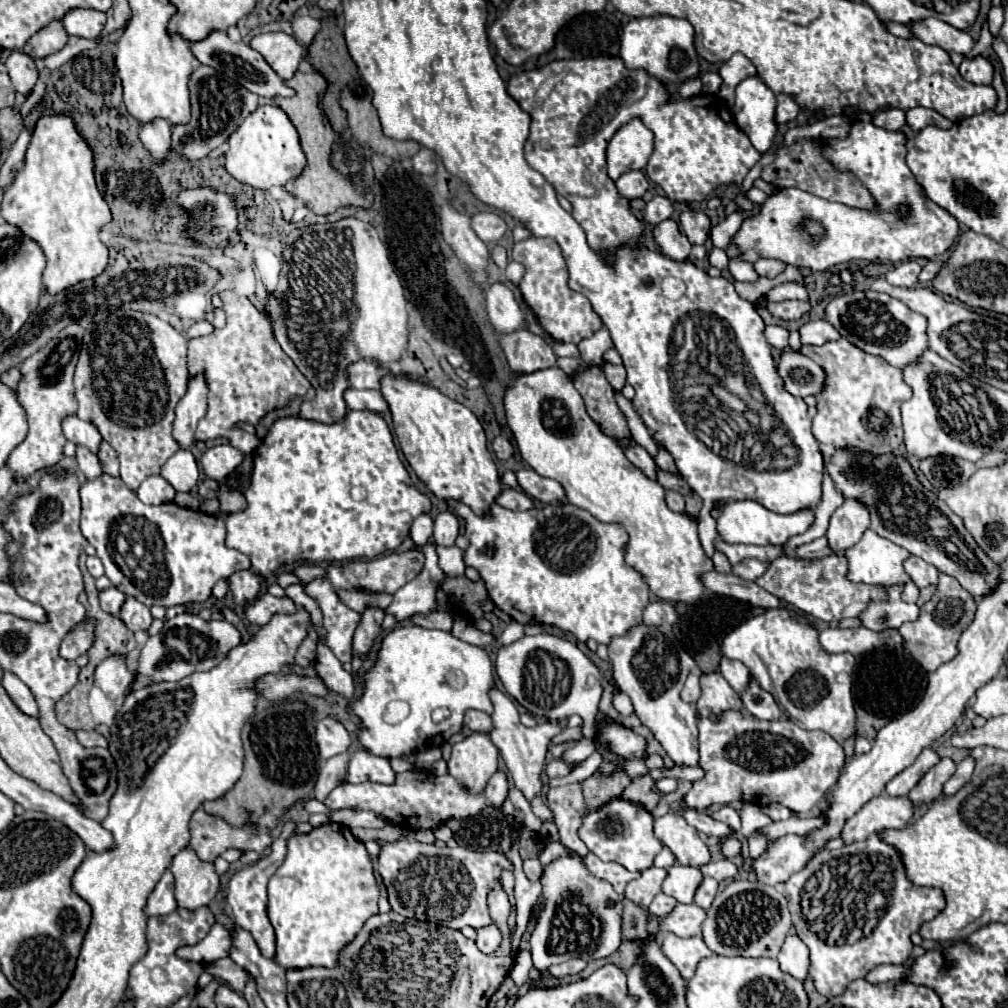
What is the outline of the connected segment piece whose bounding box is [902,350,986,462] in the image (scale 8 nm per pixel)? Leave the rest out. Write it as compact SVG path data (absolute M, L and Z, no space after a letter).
M926 350L926 354L918 362L914 362L914 366L906 366L906 370L904 370L904 380L906 380L908 386L912 386L912 398L902 404L902 422L904 422L906 452L908 452L908 456L914 456L916 460L924 460L924 458L946 454L946 456L960 456L964 460L976 462L976 460L980 460L986 454L986 450L981 445L951 438L942 429L938 406L934 404L934 398L930 394L930 376L932 374L940 374L940 372L942 374L952 374L952 376L962 376L964 374L960 368L952 366L950 362L946 362L944 358L940 358L932 350Z

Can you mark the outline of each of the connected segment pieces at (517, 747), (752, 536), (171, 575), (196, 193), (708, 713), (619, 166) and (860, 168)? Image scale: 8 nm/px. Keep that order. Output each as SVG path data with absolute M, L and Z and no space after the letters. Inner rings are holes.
M490 688L490 700L494 704L494 712L492 712L492 722L494 722L494 730L490 734L490 740L496 744L496 748L500 750L516 788L526 796L528 802L532 802L534 798L544 794L544 782L542 782L542 772L544 772L544 760L546 760L546 750L550 740L560 732L560 726L552 724L552 722L544 722L538 724L536 728L526 728L520 724L518 720L518 710L512 704L512 700L508 696L504 696L500 690Z
M738 500L738 502L728 502L722 506L722 514L718 518L718 532L730 544L766 546L766 544L784 544L792 536L804 534L812 524L814 524L812 508L798 510L794 514L774 514L754 500Z
M110 474L84 482L80 486L80 498L80 530L96 548L96 554L106 568L106 576L126 596L134 596L146 606L158 604L172 608L206 602L218 580L250 566L250 560L242 552L224 546L226 526L220 516L184 508L176 502L158 506L142 504L136 492Z
M210 188L184 190L178 196L178 202L190 210L192 216L186 236L196 238L204 246L224 246L226 242L238 242L238 216L228 194Z
M702 672L700 688L702 688L702 694L698 698L698 714L700 716L718 718L724 710L742 708L740 696L718 672L708 672L708 674Z
M640 118L628 120L608 144L608 176L616 180L626 170L642 170L652 154L654 134Z
M856 122L852 124L850 134L844 140L826 140L822 144L822 150L826 158L838 168L838 170L850 170L854 172L864 186L872 192L874 200L880 206L880 212L868 212L868 210L856 210L848 208L838 202L828 202L824 198L818 198L810 192L804 192L800 188L782 188L774 196L770 196L758 214L752 218L746 218L742 222L742 228L738 234L730 240L726 254L728 258L738 258L746 262L756 262L758 258L776 258L784 264L792 264L798 268L812 268L812 270L828 270L848 260L884 260L884 262L898 262L898 260L910 260L910 258L938 258L944 252L952 248L952 244L958 240L958 222L946 210L930 202L924 194L924 190L914 182L914 176L910 174L910 168L906 166L906 136L900 132L888 132L884 128L874 126L872 122ZM802 218L814 218L820 220L826 228L826 238L820 244L812 244L812 240L798 230L798 222Z

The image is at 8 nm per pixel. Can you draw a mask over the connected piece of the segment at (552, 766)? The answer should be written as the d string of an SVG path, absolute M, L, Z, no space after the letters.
M552 760L548 766L546 766L546 774L548 778L558 778L558 776L566 776L570 770L568 766L562 762L562 760Z

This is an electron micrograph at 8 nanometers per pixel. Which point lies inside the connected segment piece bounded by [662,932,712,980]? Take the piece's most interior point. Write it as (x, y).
(684, 953)

